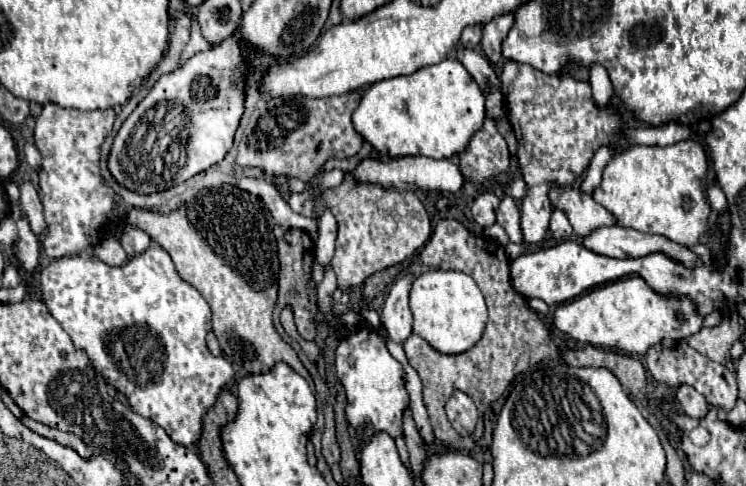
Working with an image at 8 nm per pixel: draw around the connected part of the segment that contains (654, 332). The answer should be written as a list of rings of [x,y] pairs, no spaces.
[[[633,276],[599,286],[581,298],[561,304],[553,314],[553,324],[565,336],[623,354],[645,354],[661,340],[683,340],[701,330],[703,318],[691,300],[675,300],[655,294],[643,278]]]

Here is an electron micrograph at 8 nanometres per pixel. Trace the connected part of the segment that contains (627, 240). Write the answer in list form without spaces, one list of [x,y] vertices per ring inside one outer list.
[[[597,228],[591,234],[583,236],[583,246],[591,252],[611,256],[611,258],[639,258],[647,256],[651,252],[663,252],[685,266],[695,266],[697,256],[691,252],[691,248],[681,246],[677,242],[671,242],[663,236],[651,236],[643,234],[631,228]]]

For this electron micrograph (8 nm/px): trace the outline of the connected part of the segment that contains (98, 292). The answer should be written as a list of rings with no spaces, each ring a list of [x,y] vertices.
[[[151,244],[143,254],[131,258],[121,268],[111,268],[111,266],[107,266],[105,262],[101,262],[101,260],[97,260],[93,256],[63,256],[63,258],[57,258],[55,262],[51,262],[47,268],[43,268],[43,272],[41,272],[41,290],[43,290],[43,296],[45,296],[45,306],[49,308],[51,316],[63,326],[63,330],[71,336],[73,344],[79,350],[85,348],[85,352],[95,362],[99,372],[105,376],[105,380],[127,396],[129,406],[137,414],[141,414],[143,418],[149,418],[155,424],[159,424],[171,436],[173,442],[177,442],[181,446],[187,446],[187,448],[189,446],[197,448],[195,446],[195,438],[199,438],[199,434],[203,434],[203,414],[207,414],[207,410],[211,410],[211,406],[215,406],[215,398],[219,396],[219,390],[223,390],[227,386],[227,382],[233,380],[233,368],[231,368],[231,364],[225,358],[217,358],[217,356],[213,356],[207,350],[205,336],[211,330],[211,310],[209,310],[209,304],[201,298],[201,294],[193,286],[189,286],[187,282],[183,282],[177,276],[175,266],[173,266],[169,254],[159,244]]]

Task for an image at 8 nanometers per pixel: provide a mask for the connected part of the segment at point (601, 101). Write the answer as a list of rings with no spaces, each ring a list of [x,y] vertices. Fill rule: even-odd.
[[[591,66],[591,88],[593,88],[593,100],[599,108],[605,108],[611,104],[613,100],[613,86],[611,86],[611,80],[605,72],[603,66]]]

